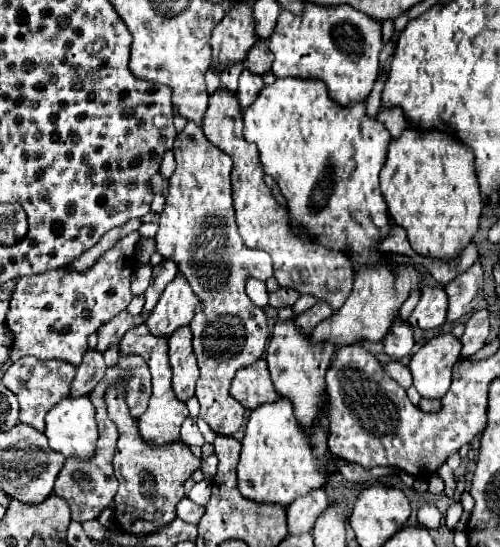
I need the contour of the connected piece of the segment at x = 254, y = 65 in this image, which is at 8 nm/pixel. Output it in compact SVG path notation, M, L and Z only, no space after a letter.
M257 40L255 46L251 46L247 60L245 60L245 68L249 68L255 74L265 74L267 70L271 70L271 50L267 46L267 40Z

